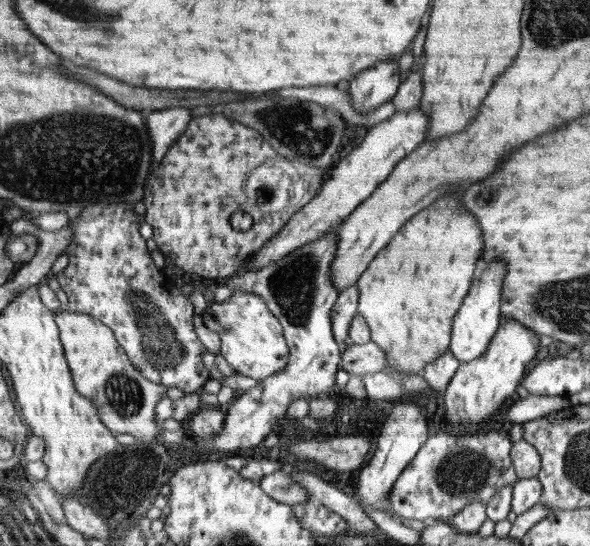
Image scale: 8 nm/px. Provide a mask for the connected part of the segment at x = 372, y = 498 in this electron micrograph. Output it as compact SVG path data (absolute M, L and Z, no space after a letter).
M395 400L391 413L386 418L383 428L377 436L377 447L368 464L361 468L357 483L356 494L360 498L361 508L363 505L371 505L377 510L386 512L396 520L402 519L399 514L391 510L389 504L389 492L398 480L398 476L407 468L420 446L428 439L430 433L427 426L427 405L417 404L411 400Z

